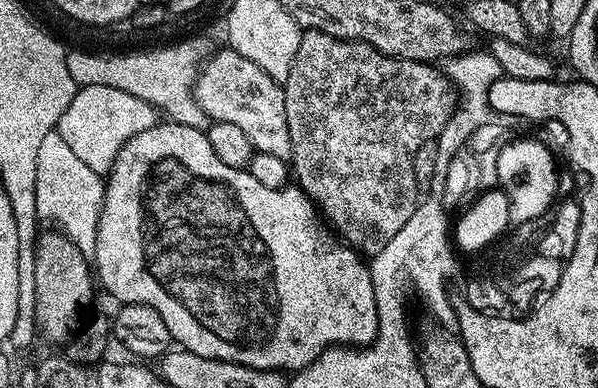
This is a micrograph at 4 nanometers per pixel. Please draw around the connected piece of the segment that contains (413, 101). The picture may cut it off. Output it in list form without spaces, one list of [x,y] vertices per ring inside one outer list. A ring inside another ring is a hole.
[[[306,30],[300,40],[300,48],[296,48],[296,60],[292,60],[292,72],[288,72],[288,80],[284,83],[284,112],[288,116],[288,136],[292,140],[289,156],[292,174],[297,185],[301,186],[305,194],[314,201],[321,217],[336,231],[337,237],[346,245],[354,247],[363,256],[380,253],[384,244],[388,244],[388,240],[392,240],[392,236],[396,236],[396,232],[400,232],[400,228],[408,224],[412,212],[418,207],[420,201],[414,171],[416,152],[420,149],[420,144],[437,139],[450,114],[456,109],[455,87],[441,69],[434,69],[438,68],[429,62],[393,58],[363,42],[349,42],[346,38],[325,34],[322,30]]]

